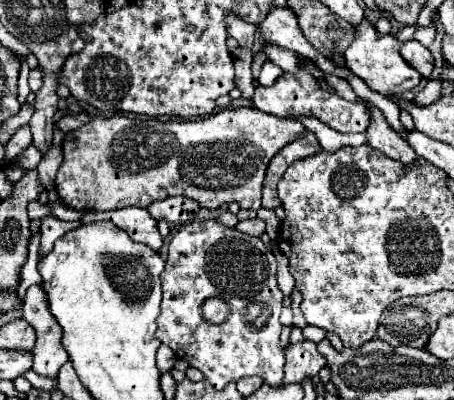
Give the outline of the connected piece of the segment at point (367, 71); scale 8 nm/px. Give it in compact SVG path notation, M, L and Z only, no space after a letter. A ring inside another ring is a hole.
M362 20L362 24L356 26L356 40L346 50L344 60L346 60L346 66L358 78L362 78L370 90L374 90L374 92L390 98L390 96L396 96L400 92L412 90L422 80L422 76L400 56L400 46L402 46L402 42L396 40L394 34L378 38L374 26L368 20Z

